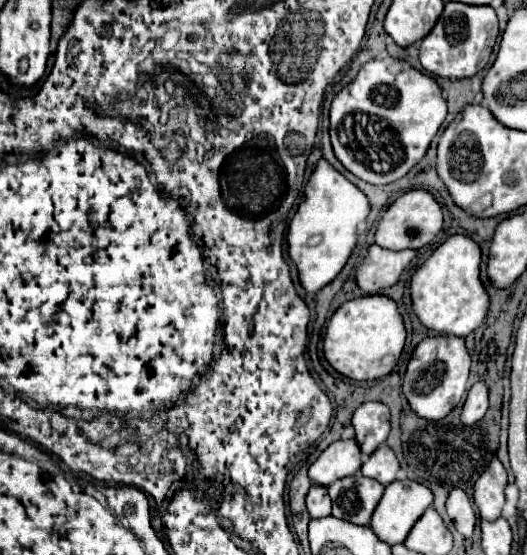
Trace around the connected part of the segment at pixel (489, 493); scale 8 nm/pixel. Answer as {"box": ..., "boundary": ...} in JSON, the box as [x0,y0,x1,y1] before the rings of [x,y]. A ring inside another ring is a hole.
{"box":[474,458,506,520],"boundary":[[[492,458],[486,472],[474,484],[474,504],[478,506],[480,518],[494,520],[502,514],[506,482],[506,470],[502,462],[498,458]]]}

